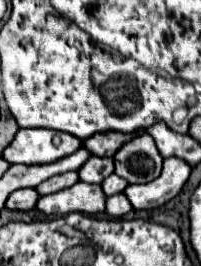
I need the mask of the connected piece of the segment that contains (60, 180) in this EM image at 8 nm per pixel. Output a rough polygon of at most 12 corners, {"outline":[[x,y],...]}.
{"outline":[[79,172],[51,176],[37,186],[41,196],[79,182]]}

